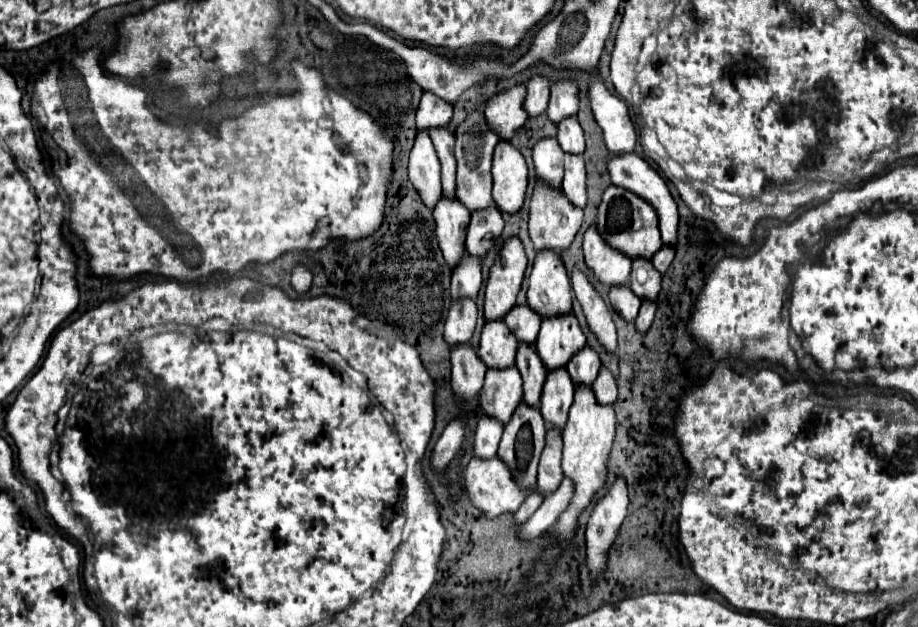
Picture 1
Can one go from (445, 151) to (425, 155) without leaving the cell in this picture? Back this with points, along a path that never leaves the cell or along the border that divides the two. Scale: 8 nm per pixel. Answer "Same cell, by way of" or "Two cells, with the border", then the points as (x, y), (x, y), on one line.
Two cells, with the border (428, 132), (430, 138), (432, 139), (432, 142), (434, 143), (438, 158), (440, 159), (443, 195)

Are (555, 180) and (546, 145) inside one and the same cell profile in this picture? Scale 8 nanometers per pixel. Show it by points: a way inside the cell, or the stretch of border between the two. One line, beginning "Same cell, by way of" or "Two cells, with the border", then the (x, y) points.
Same cell, by way of (550, 175)

